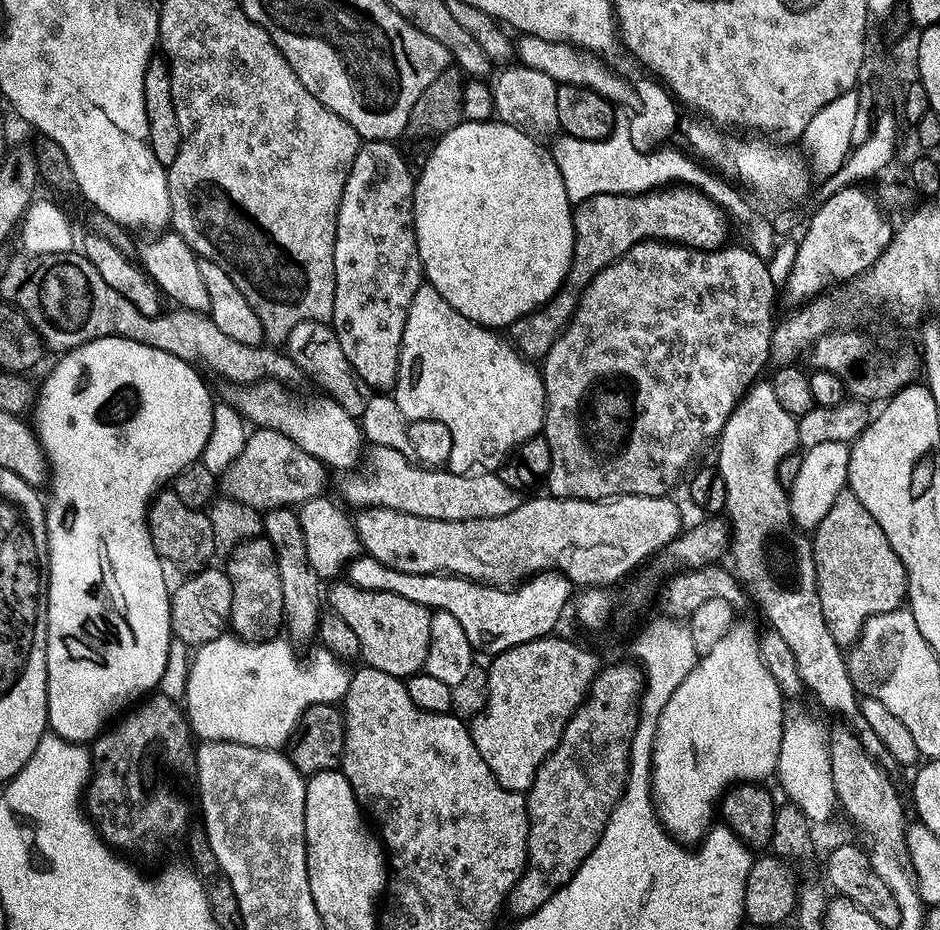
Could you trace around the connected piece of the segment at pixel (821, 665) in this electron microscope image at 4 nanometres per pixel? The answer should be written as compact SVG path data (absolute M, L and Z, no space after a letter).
M756 382L741 395L740 403L724 423L718 443L720 443L720 461L718 467L726 481L726 520L730 525L730 557L736 563L735 575L744 586L753 584L752 592L769 620L771 631L782 634L786 646L794 654L798 666L800 683L828 712L837 712L840 716L855 717L858 712L858 693L850 682L848 661L842 651L842 645L834 642L834 634L822 618L822 602L818 602L818 578L816 563L812 553L811 539L803 531L794 527L792 511L788 505L788 492L778 482L778 462L793 455L798 448L797 417L791 416L774 398L771 383Z

